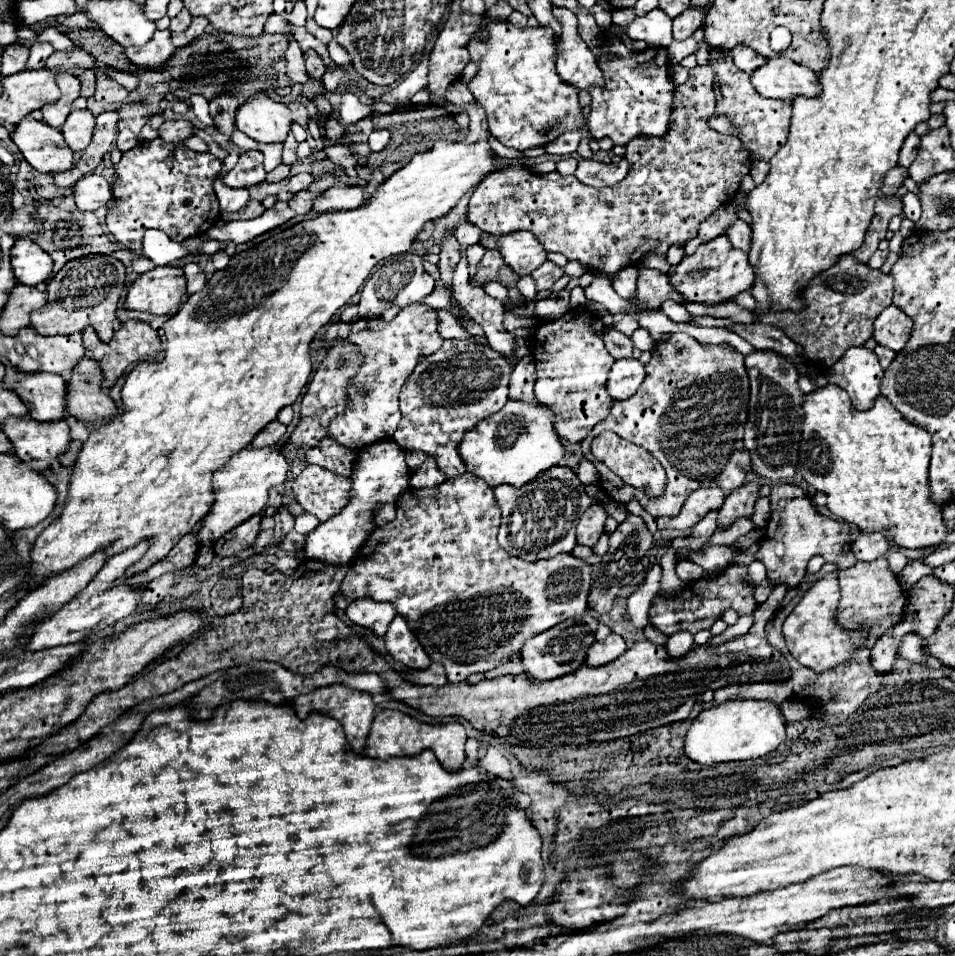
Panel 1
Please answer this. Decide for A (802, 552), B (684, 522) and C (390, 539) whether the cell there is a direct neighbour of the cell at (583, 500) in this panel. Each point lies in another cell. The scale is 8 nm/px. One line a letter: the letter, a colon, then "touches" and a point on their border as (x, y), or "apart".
A: apart
B: apart
C: touches (505, 549)

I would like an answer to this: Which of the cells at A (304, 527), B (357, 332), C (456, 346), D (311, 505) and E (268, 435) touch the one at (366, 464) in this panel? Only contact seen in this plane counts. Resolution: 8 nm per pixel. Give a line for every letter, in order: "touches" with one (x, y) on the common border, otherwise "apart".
A: touches (313, 529)
B: touches (375, 442)
C: touches (398, 445)
D: touches (345, 504)
E: apart

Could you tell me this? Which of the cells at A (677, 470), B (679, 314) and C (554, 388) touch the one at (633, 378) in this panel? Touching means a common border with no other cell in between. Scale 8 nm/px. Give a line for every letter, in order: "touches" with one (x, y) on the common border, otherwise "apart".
A: touches (637, 388)
B: apart
C: touches (607, 380)

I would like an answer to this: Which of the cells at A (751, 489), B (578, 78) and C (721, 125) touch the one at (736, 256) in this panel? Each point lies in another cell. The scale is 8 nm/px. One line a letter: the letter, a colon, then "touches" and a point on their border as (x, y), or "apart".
A: apart
B: apart
C: apart

